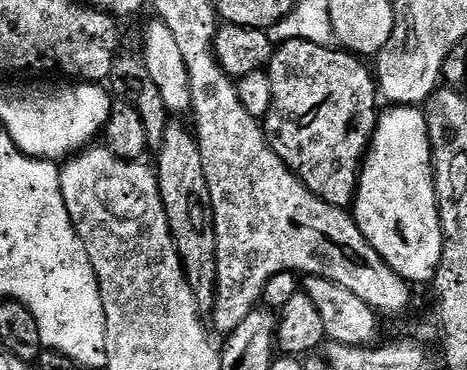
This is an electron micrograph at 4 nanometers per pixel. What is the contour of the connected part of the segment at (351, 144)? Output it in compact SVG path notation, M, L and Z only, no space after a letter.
M291 39L274 48L271 62L265 67L271 82L271 108L265 119L265 134L277 157L318 198L329 205L350 208L359 184L361 164L375 132L377 83L373 71L362 58L346 49L322 47L307 40Z

